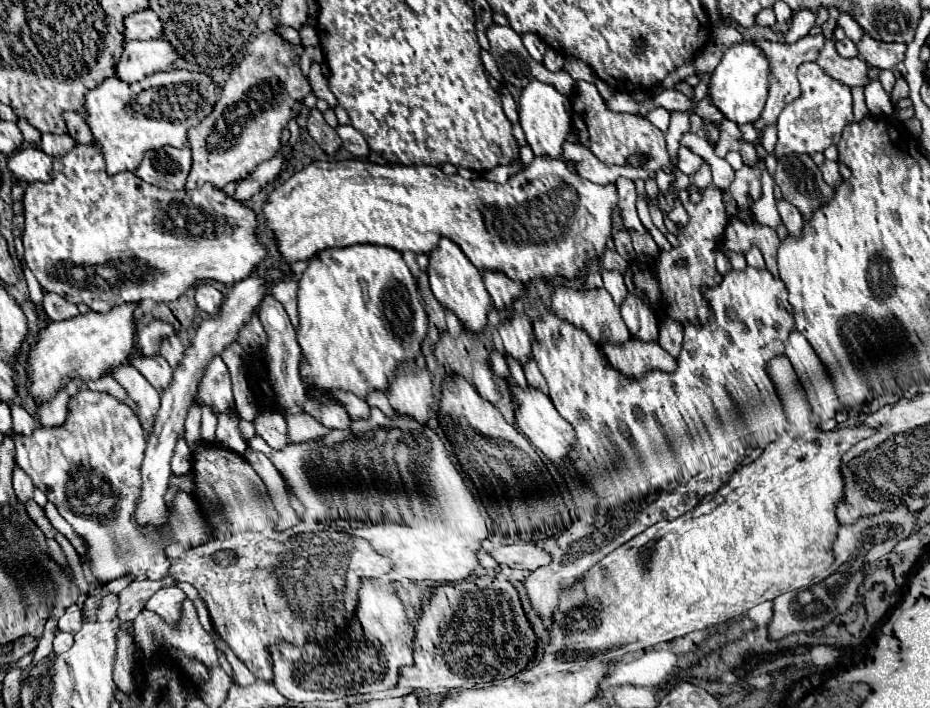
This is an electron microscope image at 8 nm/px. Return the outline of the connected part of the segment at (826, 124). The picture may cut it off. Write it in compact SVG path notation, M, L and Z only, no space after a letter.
M813 61L801 63L797 67L797 79L801 95L793 103L789 103L777 119L777 145L773 149L773 155L777 159L785 155L813 155L817 151L825 151L829 145L837 145L843 127L853 123L853 99L851 89L847 85L829 77Z

